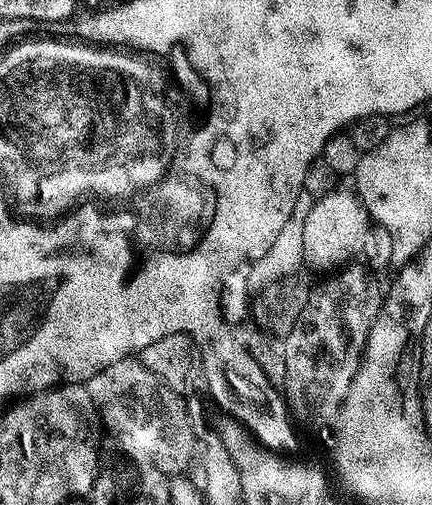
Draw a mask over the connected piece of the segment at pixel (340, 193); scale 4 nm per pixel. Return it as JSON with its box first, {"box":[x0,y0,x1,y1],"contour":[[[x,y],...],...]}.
{"box":[303,188,372,272],"contour":[[[335,188],[322,198],[317,199],[304,220],[304,256],[303,263],[314,270],[334,272],[353,263],[364,248],[364,236],[372,225],[370,213],[364,208],[361,198],[353,189]]]}

